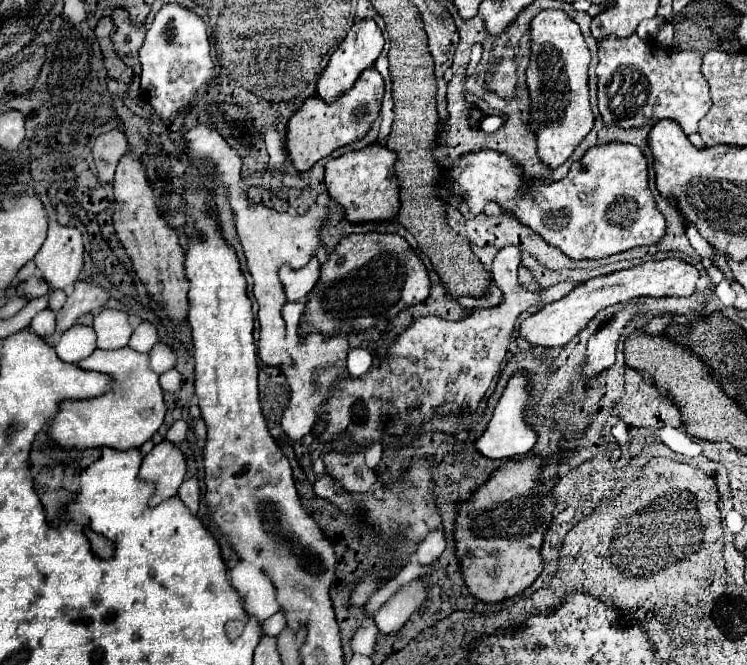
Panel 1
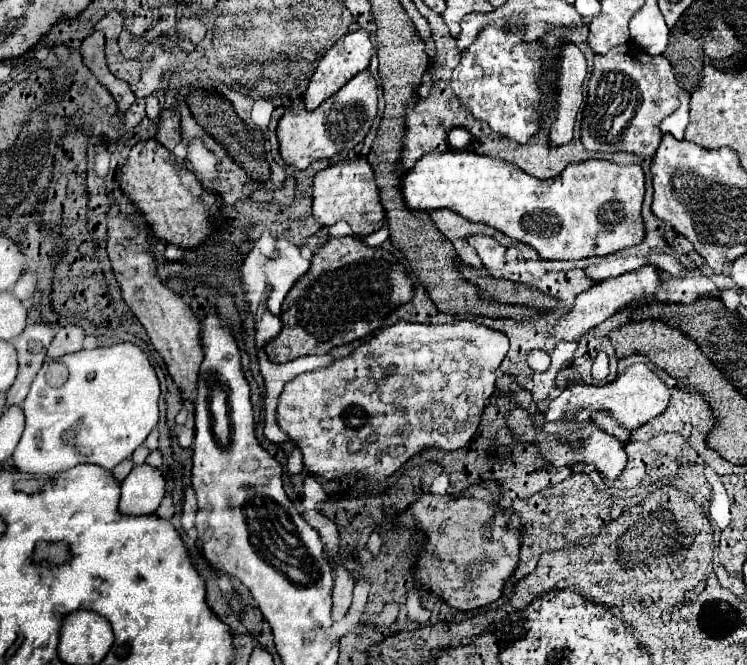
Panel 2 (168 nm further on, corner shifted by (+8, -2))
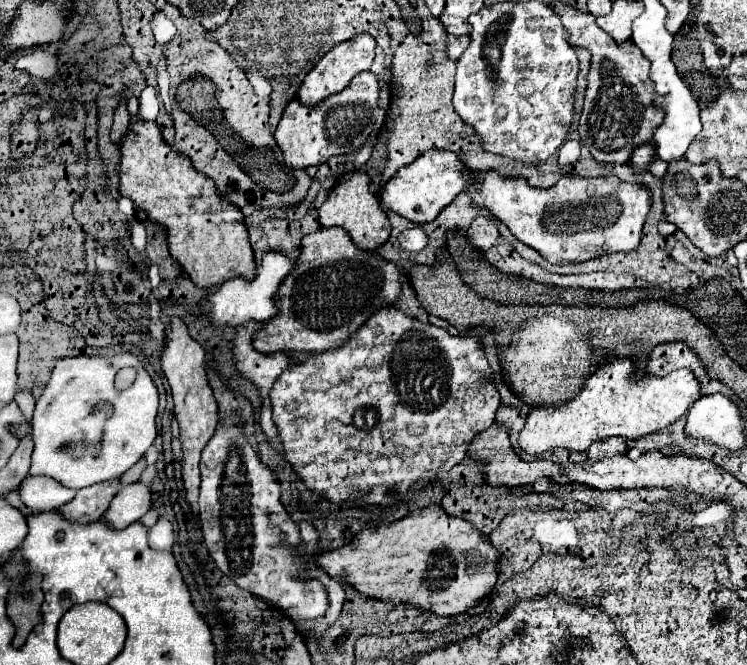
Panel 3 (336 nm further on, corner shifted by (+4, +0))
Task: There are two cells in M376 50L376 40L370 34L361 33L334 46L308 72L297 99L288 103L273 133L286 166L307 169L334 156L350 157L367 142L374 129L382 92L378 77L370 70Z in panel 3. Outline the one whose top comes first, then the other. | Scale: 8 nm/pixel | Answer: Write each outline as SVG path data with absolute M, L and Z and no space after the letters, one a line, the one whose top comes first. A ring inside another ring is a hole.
M361 33L353 36L350 40L340 42L308 72L298 89L298 101L305 106L312 107L328 98L328 96L333 96L333 94L345 90L346 86L350 85L350 81L353 81L358 74L371 69L376 50L378 50L376 40L370 34Z
M366 70L350 81L345 90L328 96L315 106L305 106L298 99L289 102L273 133L286 166L307 169L334 156L352 156L367 142L374 129L380 92L378 77L371 70Z

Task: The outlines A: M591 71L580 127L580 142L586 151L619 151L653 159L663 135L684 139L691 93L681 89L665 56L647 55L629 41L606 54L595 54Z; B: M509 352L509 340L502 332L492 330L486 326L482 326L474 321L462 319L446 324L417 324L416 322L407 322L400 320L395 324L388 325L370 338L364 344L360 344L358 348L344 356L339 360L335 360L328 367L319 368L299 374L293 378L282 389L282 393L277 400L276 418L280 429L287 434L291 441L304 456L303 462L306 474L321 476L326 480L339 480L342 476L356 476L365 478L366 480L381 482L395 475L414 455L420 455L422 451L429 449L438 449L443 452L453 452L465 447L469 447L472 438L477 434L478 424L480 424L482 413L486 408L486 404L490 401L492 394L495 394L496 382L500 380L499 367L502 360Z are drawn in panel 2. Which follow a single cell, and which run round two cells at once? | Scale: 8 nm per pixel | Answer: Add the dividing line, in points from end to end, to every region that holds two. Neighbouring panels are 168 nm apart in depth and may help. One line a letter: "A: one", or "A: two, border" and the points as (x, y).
A: two, border (680, 88), (676, 92), (678, 105), (659, 124), (658, 129), (663, 134)
B: one

